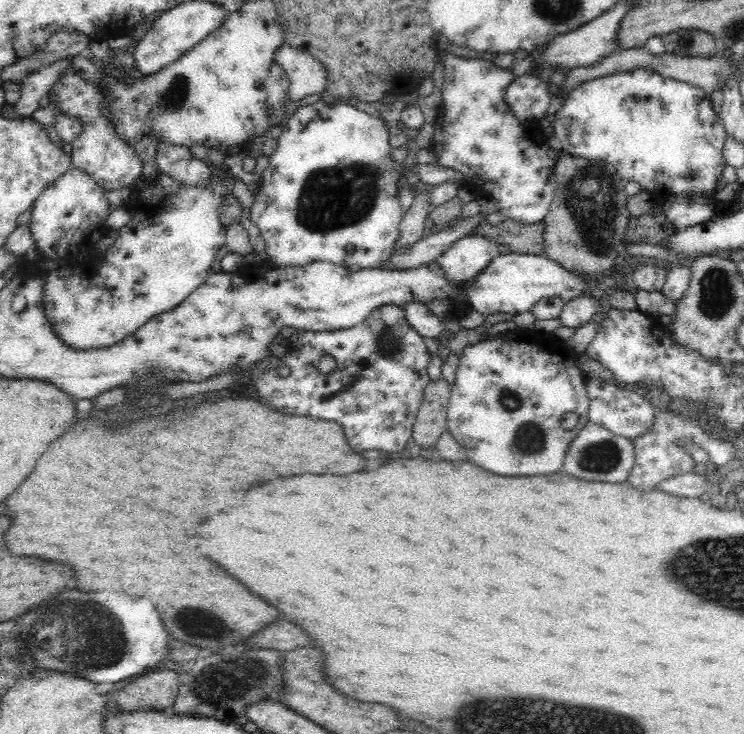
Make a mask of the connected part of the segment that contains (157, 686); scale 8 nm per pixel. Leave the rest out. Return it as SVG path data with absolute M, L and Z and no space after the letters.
M171 670L153 671L122 684L124 690L118 694L118 709L122 714L134 712L162 712L164 716L172 711L182 680Z

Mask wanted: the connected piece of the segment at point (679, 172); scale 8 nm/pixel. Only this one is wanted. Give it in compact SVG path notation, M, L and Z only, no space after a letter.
M634 68L634 70L624 70L624 72L616 72L605 77L595 78L588 82L583 82L576 90L572 90L572 94L564 100L562 108L556 113L556 121L554 122L554 133L562 146L562 152L570 156L581 157L590 162L604 162L612 166L620 178L624 180L634 180L638 182L641 188L652 192L652 194L662 194L665 199L670 194L685 194L685 196L710 196L714 198L716 182L718 178L722 178L722 170L726 166L722 155L722 146L724 146L724 138L727 136L725 127L723 126L722 117L719 119L714 113L711 99L700 88L692 86L687 82L680 82L674 78L664 77L649 68Z

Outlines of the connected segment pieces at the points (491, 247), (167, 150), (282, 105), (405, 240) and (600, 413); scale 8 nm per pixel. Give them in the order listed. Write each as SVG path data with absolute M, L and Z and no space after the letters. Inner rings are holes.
M476 234L455 242L436 261L443 268L447 279L460 286L470 282L493 258L501 254L498 246L491 239Z
M160 143L157 145L156 163L162 173L172 177L182 187L205 187L211 180L210 166L196 160L188 147Z
M272 63L269 70L268 78L265 82L267 91L267 100L265 101L265 112L269 118L269 127L279 126L284 128L288 119L294 110L287 109L289 78L285 70L278 64ZM287 109L287 110L286 110Z
M430 194L415 196L415 203L403 213L399 224L399 238L394 242L394 253L405 251L424 236L424 230L429 226L428 216L432 212Z
M588 379L589 392L589 420L594 421L616 435L627 439L636 438L644 434L654 424L654 410L647 397L631 387L620 387L615 382L600 379Z

